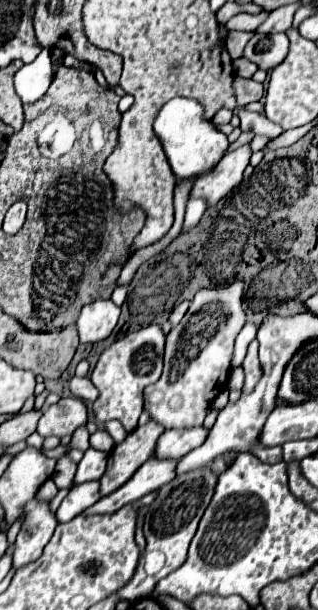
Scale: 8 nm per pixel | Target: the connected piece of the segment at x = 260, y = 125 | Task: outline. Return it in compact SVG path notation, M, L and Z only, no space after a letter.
M245 109L239 111L239 119L241 119L241 129L243 131L251 131L255 135L265 135L265 137L277 137L281 135L281 127L273 121L269 121L265 117L265 113L249 113Z

